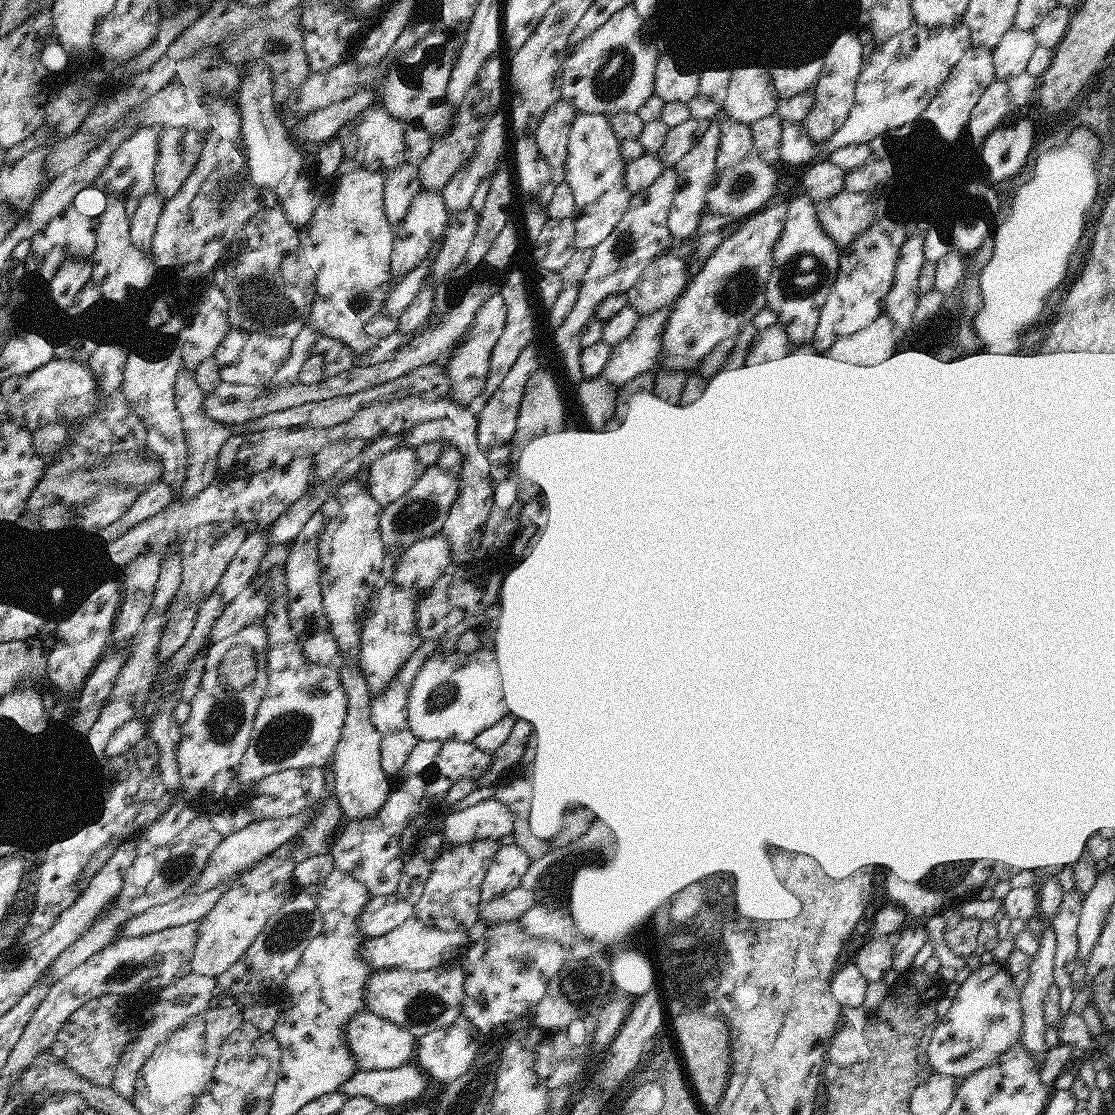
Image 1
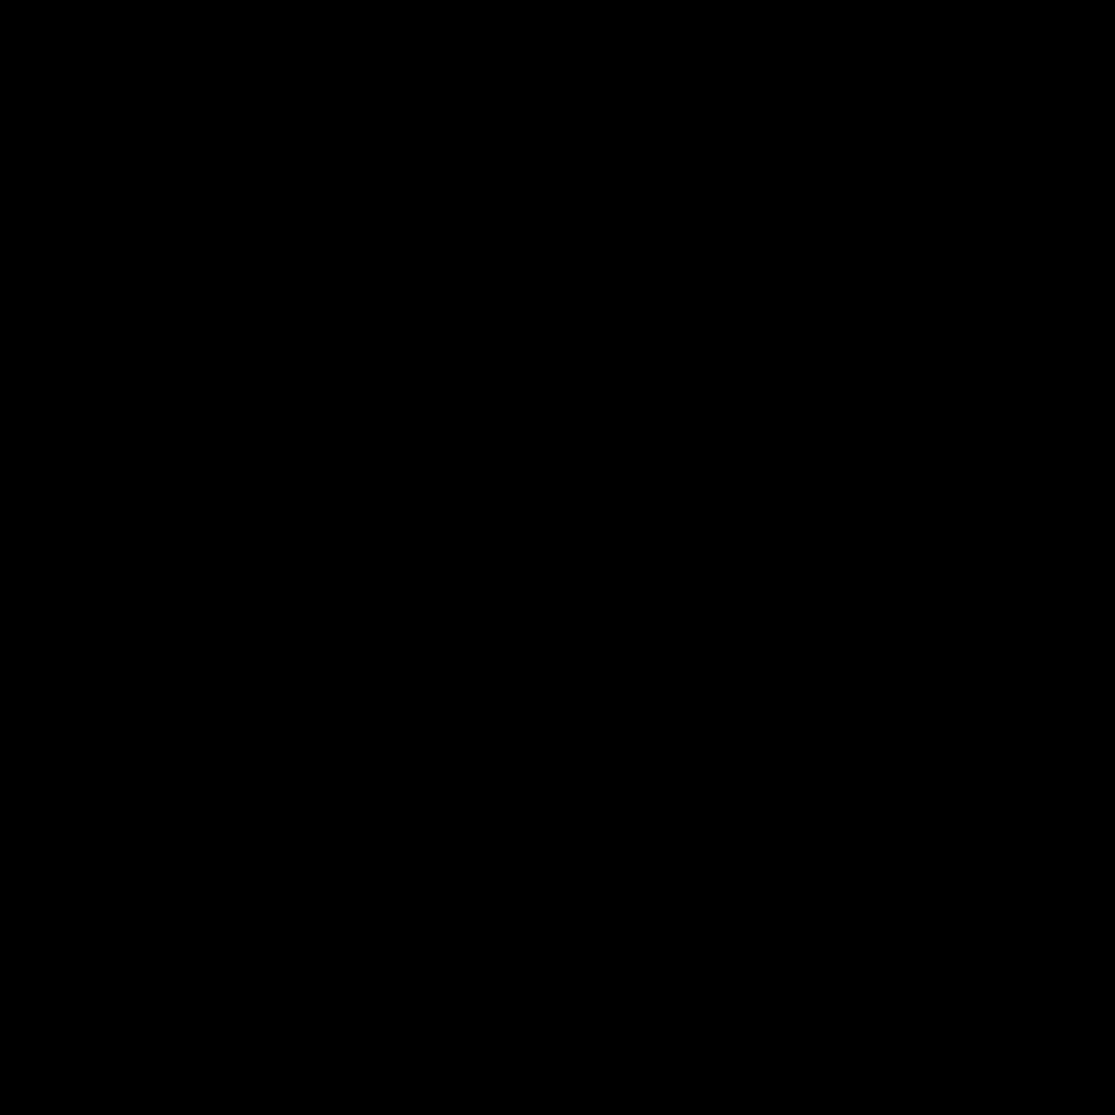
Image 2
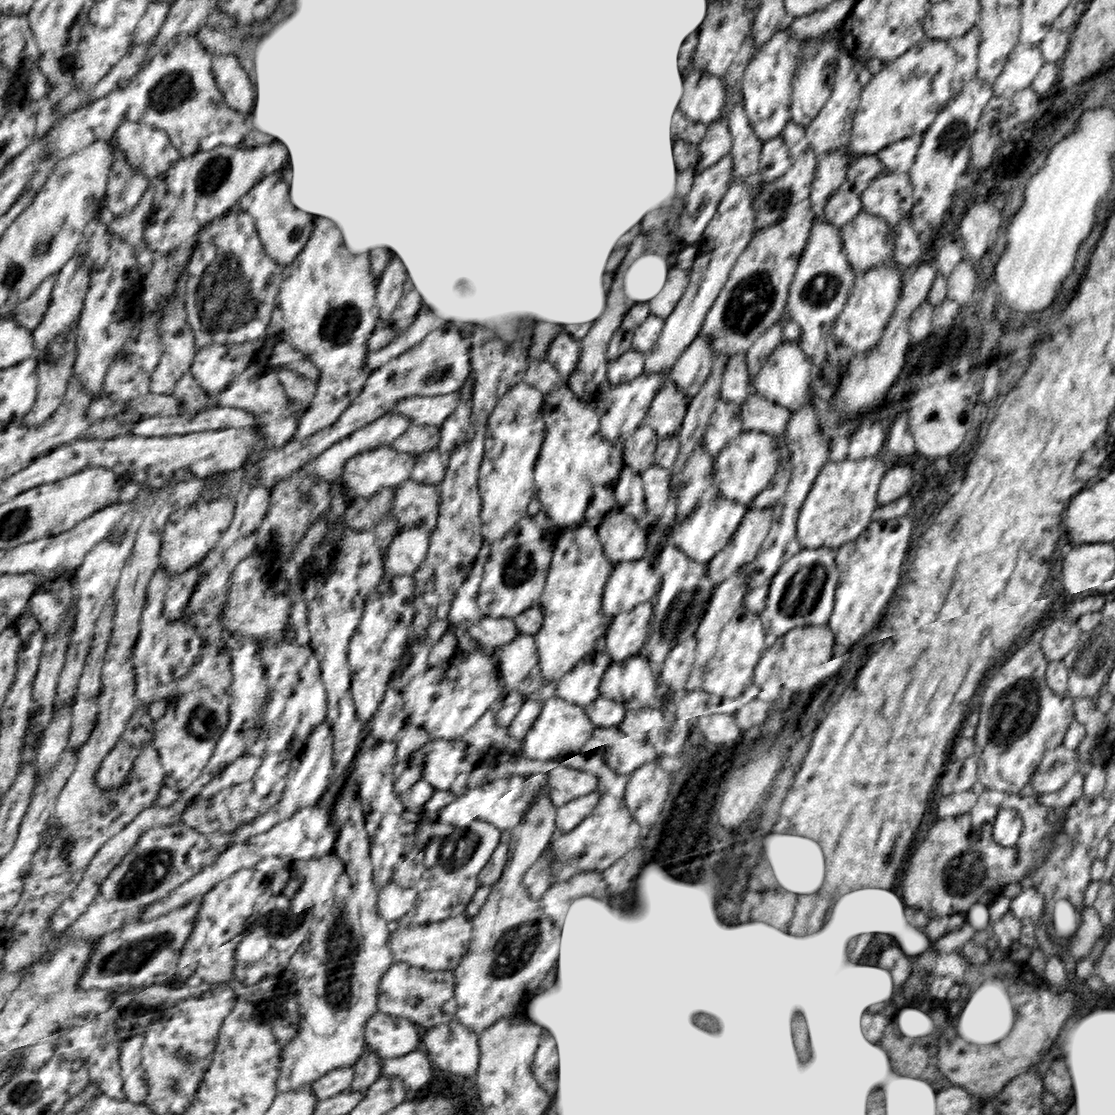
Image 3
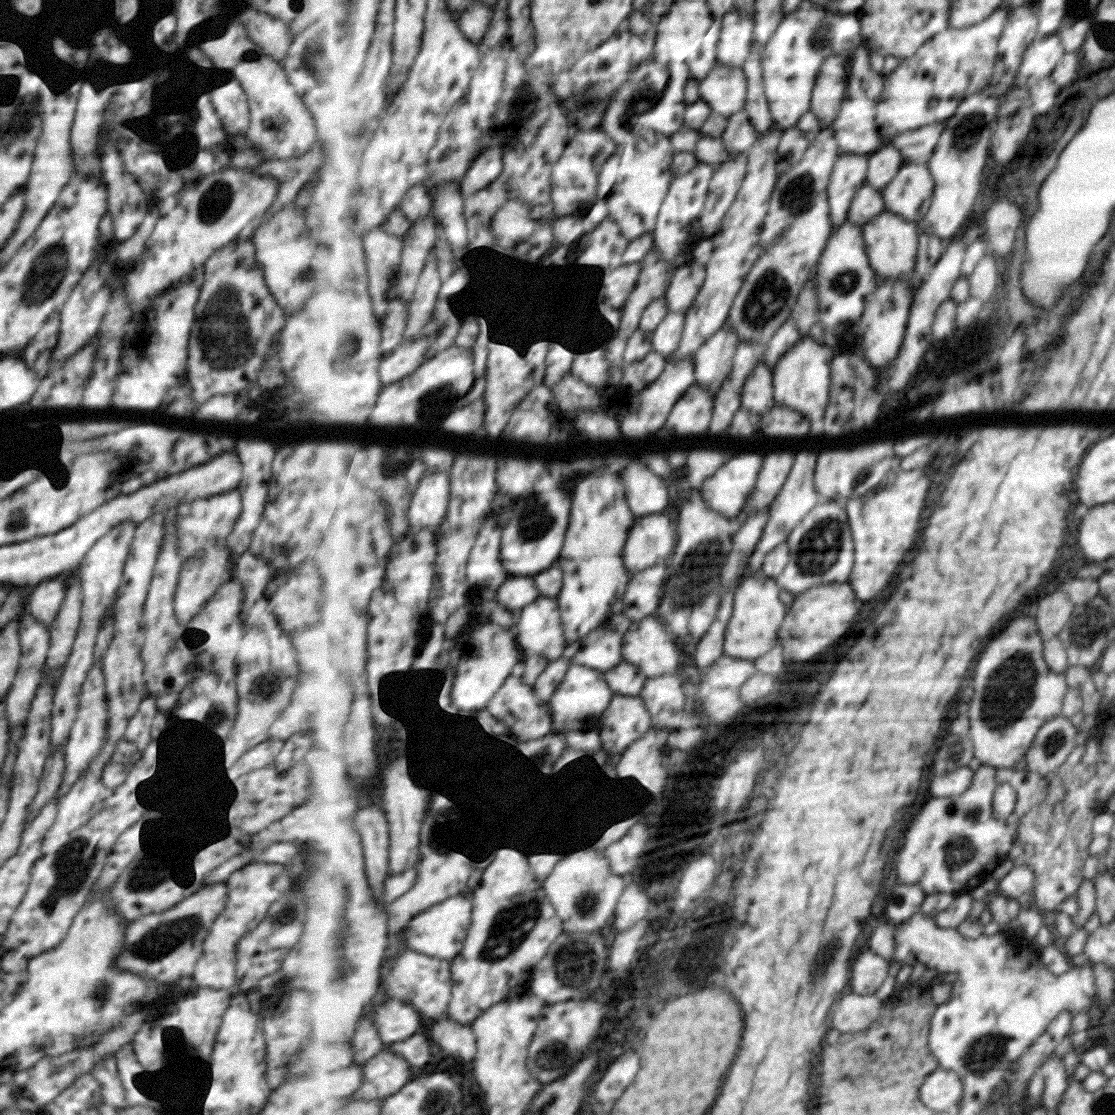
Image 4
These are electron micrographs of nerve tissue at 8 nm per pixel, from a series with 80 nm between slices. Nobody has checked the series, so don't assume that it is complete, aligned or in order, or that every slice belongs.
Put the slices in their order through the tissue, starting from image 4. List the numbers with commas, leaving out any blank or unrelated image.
4, 3, 1

